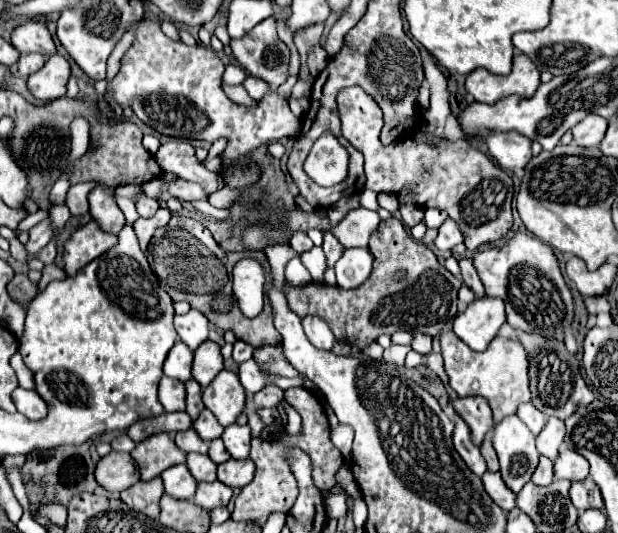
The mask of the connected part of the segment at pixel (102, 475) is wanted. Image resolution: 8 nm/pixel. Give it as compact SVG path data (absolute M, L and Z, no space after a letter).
M109 452L95 468L97 482L109 492L121 492L123 488L139 482L139 472L133 458L127 452Z

